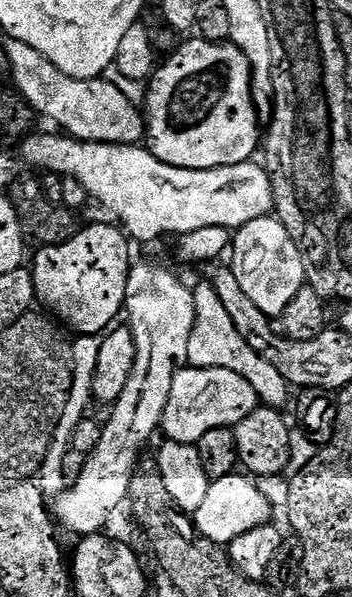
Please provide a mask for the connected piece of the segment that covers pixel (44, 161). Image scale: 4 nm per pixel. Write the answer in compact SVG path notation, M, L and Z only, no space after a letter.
M37 133L21 142L23 159L38 169L51 169L54 173L63 173L63 178L80 182L93 200L95 197L108 212L119 217L121 228L135 242L154 241L165 233L181 235L200 231L200 227L224 227L237 231L252 223L252 219L271 216L276 209L274 184L270 182L269 172L263 166L261 169L254 165L253 160L215 169L177 169L156 159L153 152L141 144L109 145L99 141L77 141L69 135L57 137L54 133Z

